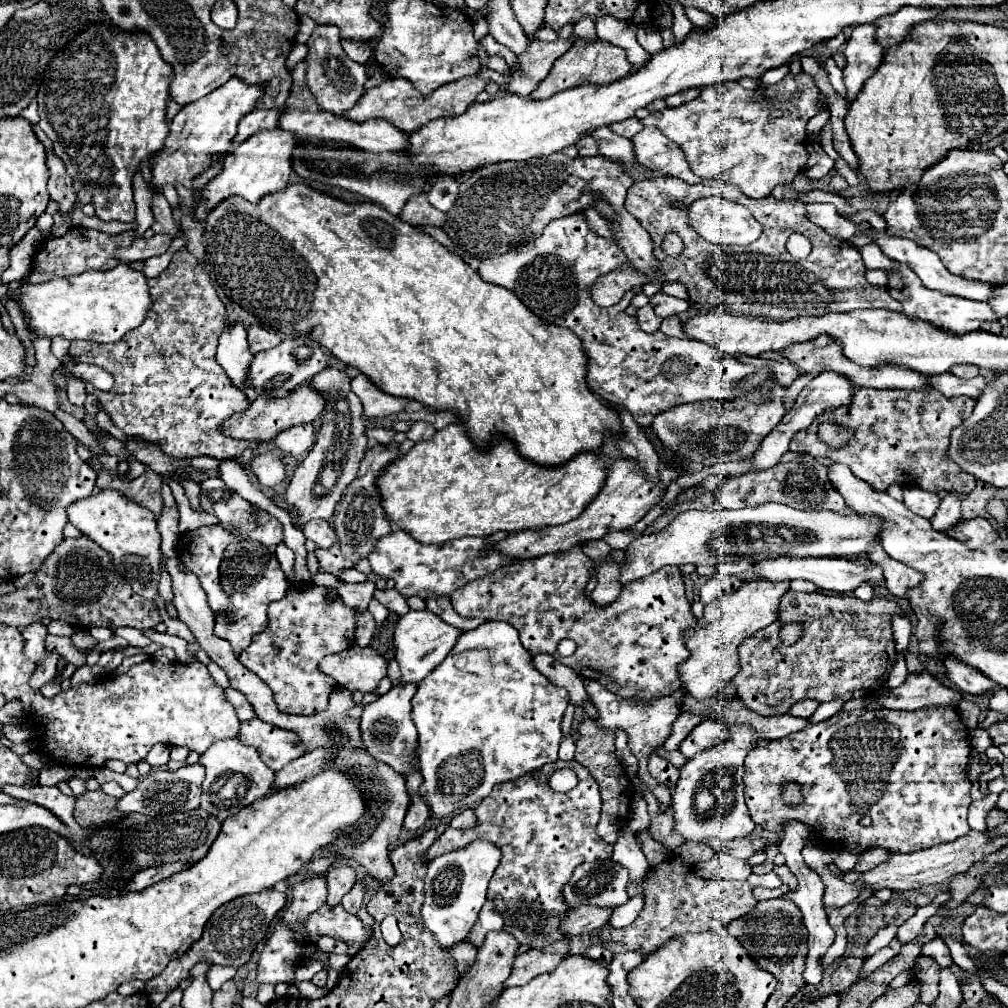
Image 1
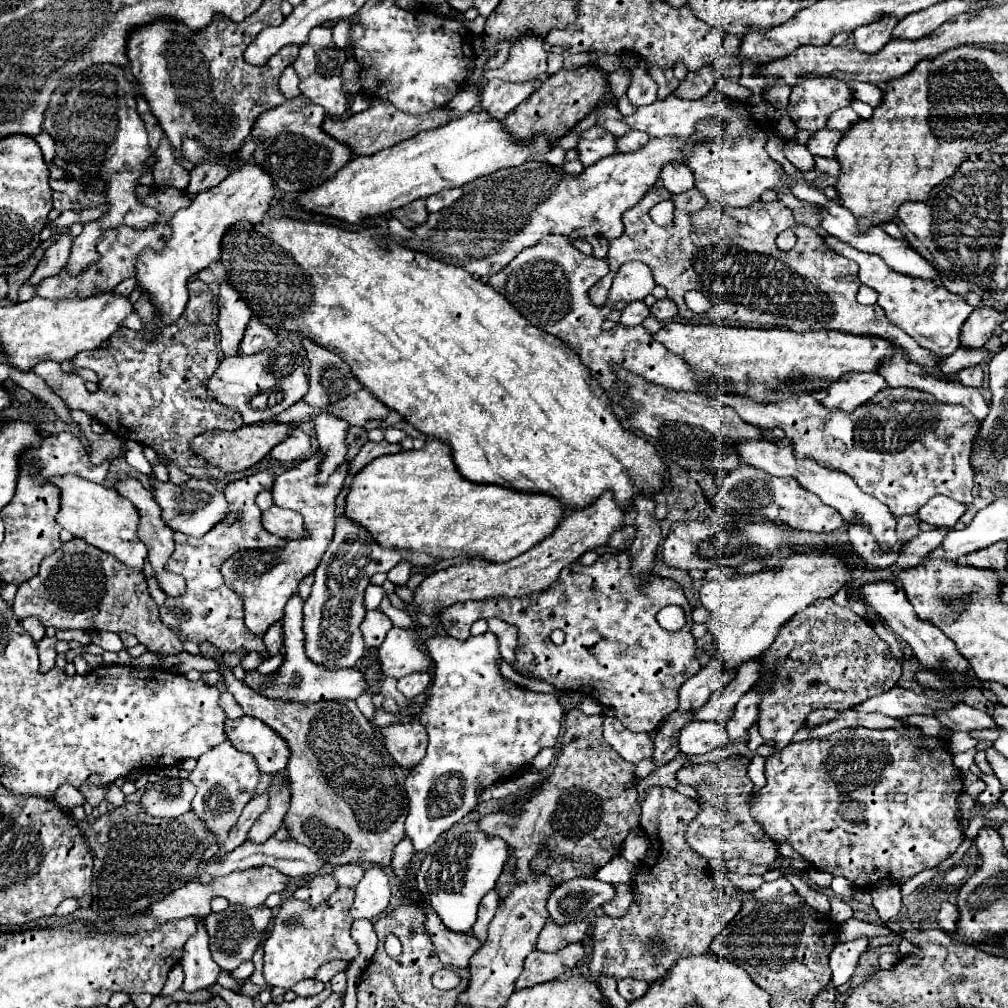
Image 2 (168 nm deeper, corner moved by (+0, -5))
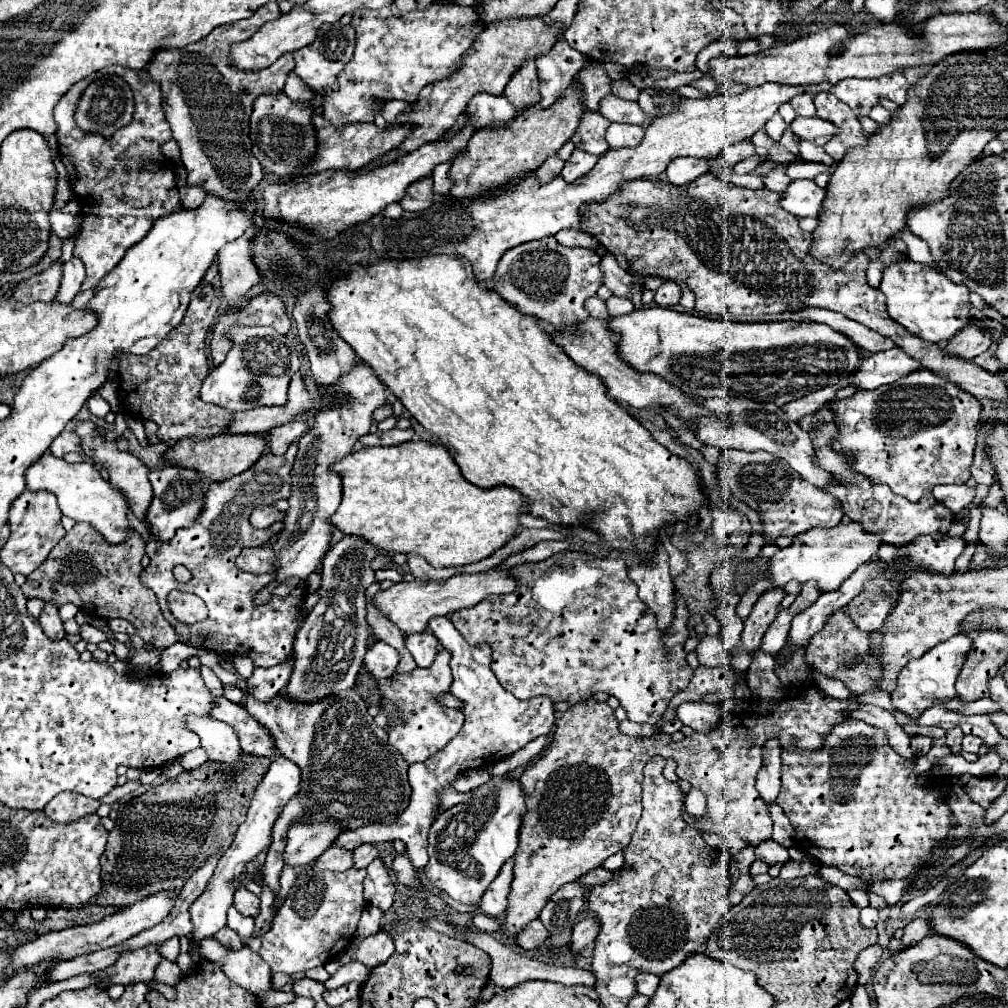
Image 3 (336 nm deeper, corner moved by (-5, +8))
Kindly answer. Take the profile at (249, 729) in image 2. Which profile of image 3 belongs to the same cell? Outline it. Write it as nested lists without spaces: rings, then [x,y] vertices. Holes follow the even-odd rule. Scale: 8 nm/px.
[[[222,696],[214,700],[214,708],[210,710],[210,716],[234,728],[234,732],[240,738],[240,748],[246,754],[266,756],[266,758],[274,754],[274,740],[270,732],[264,726],[258,726],[258,722],[254,722],[254,718],[248,714],[244,706],[238,706]]]

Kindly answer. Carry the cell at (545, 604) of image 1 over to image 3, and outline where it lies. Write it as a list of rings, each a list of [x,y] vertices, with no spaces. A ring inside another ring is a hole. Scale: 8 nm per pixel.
[[[566,550],[566,552],[554,554],[554,556],[546,558],[544,562],[538,562],[538,564],[534,564],[534,562],[518,564],[518,566],[514,566],[514,568],[510,570],[510,574],[512,574],[512,576],[516,578],[516,582],[518,582],[518,586],[516,586],[514,592],[504,594],[504,596],[490,596],[490,598],[486,598],[482,604],[474,606],[474,608],[456,610],[456,612],[450,616],[452,624],[462,632],[462,636],[466,638],[466,642],[468,642],[470,646],[482,646],[482,644],[486,642],[486,644],[492,648],[492,662],[490,662],[490,666],[492,666],[492,670],[494,670],[494,674],[496,674],[496,678],[500,680],[500,684],[502,684],[506,690],[510,690],[510,692],[512,692],[516,698],[520,698],[520,700],[530,700],[530,698],[534,698],[534,696],[546,696],[546,698],[550,698],[552,702],[562,702],[562,700],[566,700],[570,706],[590,700],[596,692],[606,692],[606,694],[616,696],[616,698],[620,700],[620,706],[626,710],[628,720],[632,720],[632,722],[656,724],[656,722],[662,718],[664,710],[668,708],[670,698],[686,686],[686,682],[690,680],[690,674],[694,672],[694,670],[688,666],[688,662],[686,662],[686,652],[684,652],[684,642],[686,642],[686,638],[688,638],[688,628],[686,628],[686,624],[688,624],[688,616],[690,616],[690,614],[688,614],[686,604],[684,604],[684,600],[682,600],[682,596],[680,596],[678,592],[676,592],[676,616],[674,616],[674,622],[672,622],[670,630],[662,634],[662,632],[656,628],[654,612],[638,598],[638,590],[636,590],[634,582],[630,582],[630,578],[628,578],[628,572],[626,572],[626,554],[624,554],[624,552],[622,552],[620,556],[616,556],[616,558],[610,558],[610,556],[608,556],[608,558],[594,558],[594,556],[588,556],[588,554],[582,554],[582,552],[570,552],[570,550]]]

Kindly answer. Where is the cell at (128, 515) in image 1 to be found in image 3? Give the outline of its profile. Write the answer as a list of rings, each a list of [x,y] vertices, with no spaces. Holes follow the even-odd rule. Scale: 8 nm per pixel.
[[[44,452],[40,460],[36,460],[26,470],[26,488],[32,492],[48,490],[58,498],[58,506],[64,516],[76,522],[92,524],[110,544],[124,542],[130,534],[130,524],[126,518],[128,502],[126,496],[120,496],[110,482],[102,480],[100,472],[92,468],[88,462],[82,464],[68,464],[64,458],[56,458],[50,452]]]

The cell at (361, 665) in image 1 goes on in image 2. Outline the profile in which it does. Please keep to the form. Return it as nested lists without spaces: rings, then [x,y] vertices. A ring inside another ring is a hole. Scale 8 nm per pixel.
[[[295,593],[287,607],[283,617],[283,633],[285,633],[285,663],[279,667],[277,675],[271,677],[271,683],[265,687],[267,697],[271,699],[291,699],[299,703],[317,703],[323,699],[357,699],[359,695],[367,693],[367,679],[363,671],[355,665],[349,669],[327,669],[315,661],[311,661],[305,655],[305,647],[301,645],[303,637],[303,599],[299,593]]]

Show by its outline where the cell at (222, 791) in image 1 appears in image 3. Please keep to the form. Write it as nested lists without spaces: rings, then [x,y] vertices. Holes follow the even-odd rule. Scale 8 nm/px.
[[[188,716],[186,728],[200,738],[200,744],[208,752],[210,760],[226,762],[234,768],[242,766],[242,748],[238,736],[226,722],[210,716]]]

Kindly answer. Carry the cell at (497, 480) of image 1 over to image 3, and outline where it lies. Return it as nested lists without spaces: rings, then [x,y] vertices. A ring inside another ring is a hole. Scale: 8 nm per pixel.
[[[418,440],[406,442],[402,446],[364,448],[334,462],[330,470],[342,478],[342,502],[330,518],[334,528],[342,530],[346,536],[364,538],[374,548],[384,552],[422,556],[434,568],[466,566],[488,558],[520,532],[518,516],[528,510],[526,498],[514,488],[498,486],[482,490],[474,484],[468,484],[466,478],[462,478],[460,468],[452,460],[450,452],[438,442],[426,444]]]

